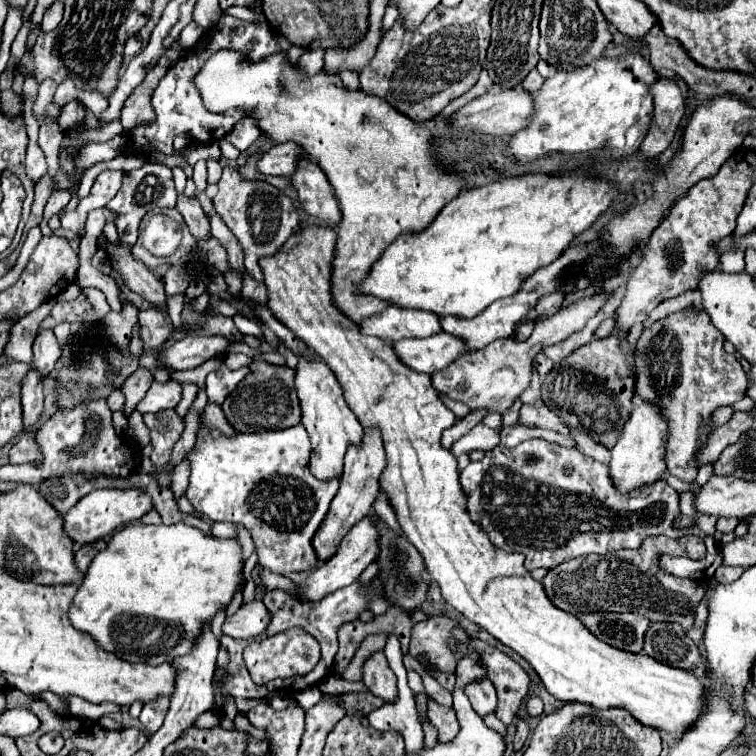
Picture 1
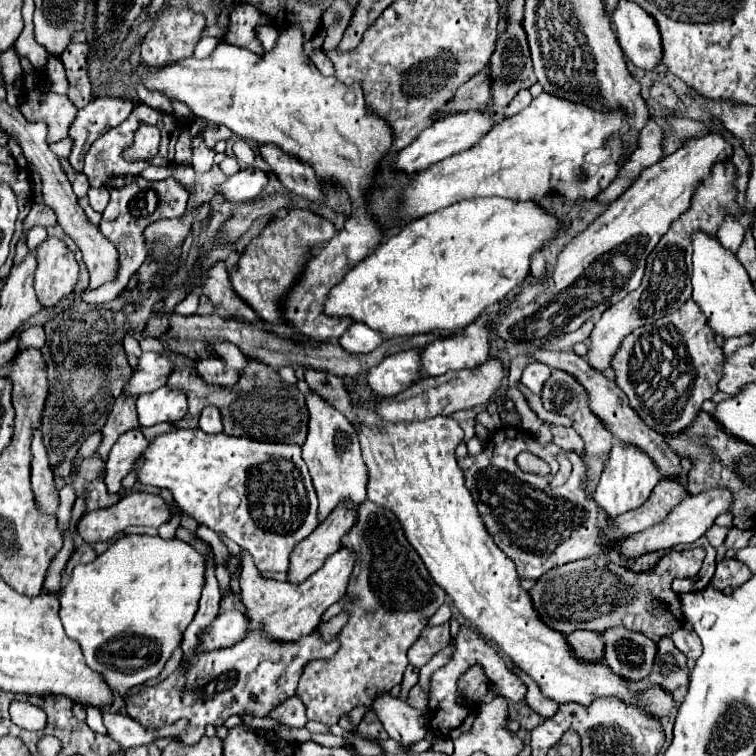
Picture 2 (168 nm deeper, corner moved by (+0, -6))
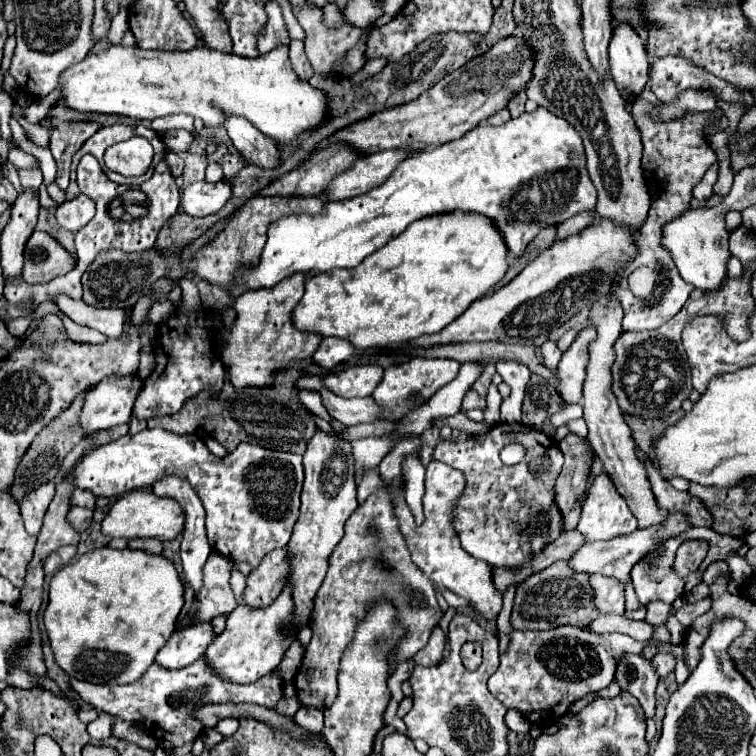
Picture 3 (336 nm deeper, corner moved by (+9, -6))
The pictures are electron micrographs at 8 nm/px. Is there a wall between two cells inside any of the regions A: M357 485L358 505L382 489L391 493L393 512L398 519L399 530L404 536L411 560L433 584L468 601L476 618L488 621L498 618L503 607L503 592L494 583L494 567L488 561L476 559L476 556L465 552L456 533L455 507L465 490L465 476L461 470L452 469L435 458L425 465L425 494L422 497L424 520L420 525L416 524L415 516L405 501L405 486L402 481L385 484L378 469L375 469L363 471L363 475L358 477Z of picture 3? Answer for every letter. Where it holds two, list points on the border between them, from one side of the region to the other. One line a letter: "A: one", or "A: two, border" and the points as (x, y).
A: one

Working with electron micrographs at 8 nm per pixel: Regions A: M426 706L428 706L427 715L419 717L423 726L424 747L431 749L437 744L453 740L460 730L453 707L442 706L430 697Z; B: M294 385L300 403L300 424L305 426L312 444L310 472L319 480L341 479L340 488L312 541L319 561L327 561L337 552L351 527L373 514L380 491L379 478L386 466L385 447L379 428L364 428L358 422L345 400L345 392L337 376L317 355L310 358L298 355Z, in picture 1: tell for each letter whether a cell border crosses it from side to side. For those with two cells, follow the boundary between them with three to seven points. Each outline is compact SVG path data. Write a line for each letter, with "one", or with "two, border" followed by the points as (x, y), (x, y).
A: two, border (426, 716), (438, 733), (436, 738), (438, 743)
B: two, border (364, 428), (360, 440), (356, 443), (351, 443), (346, 448), (340, 476)

